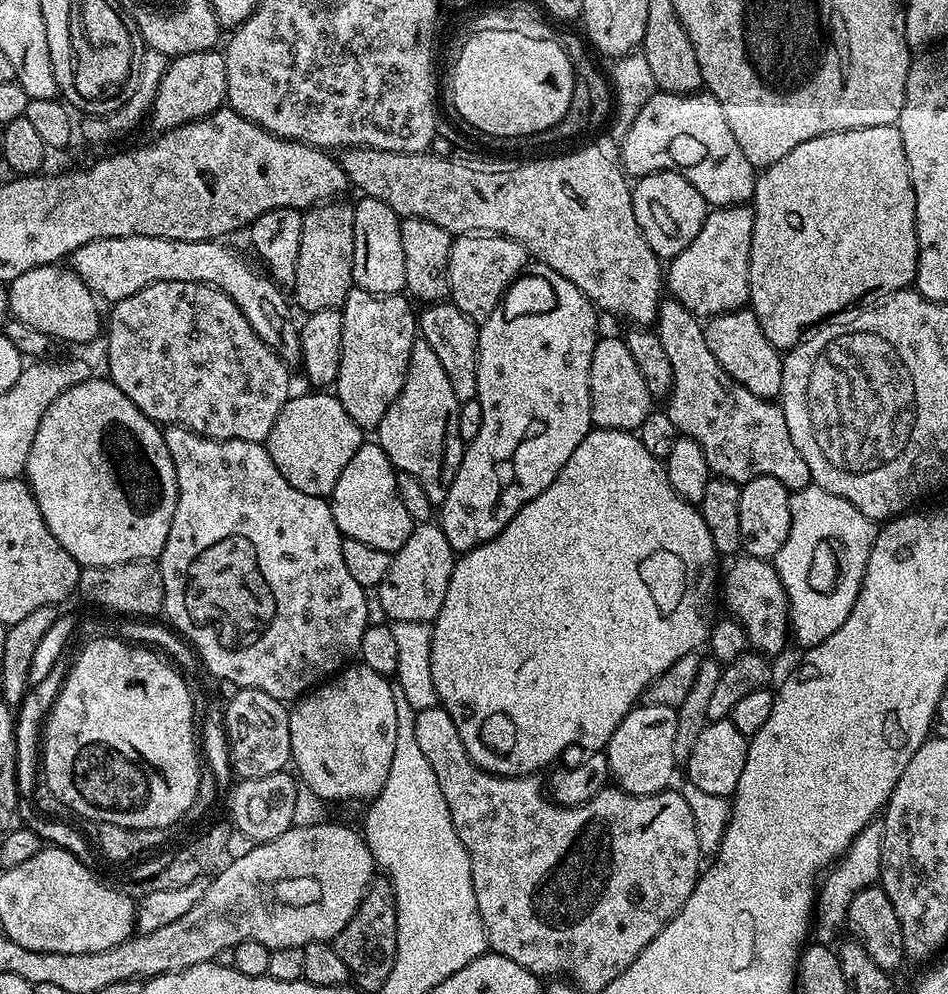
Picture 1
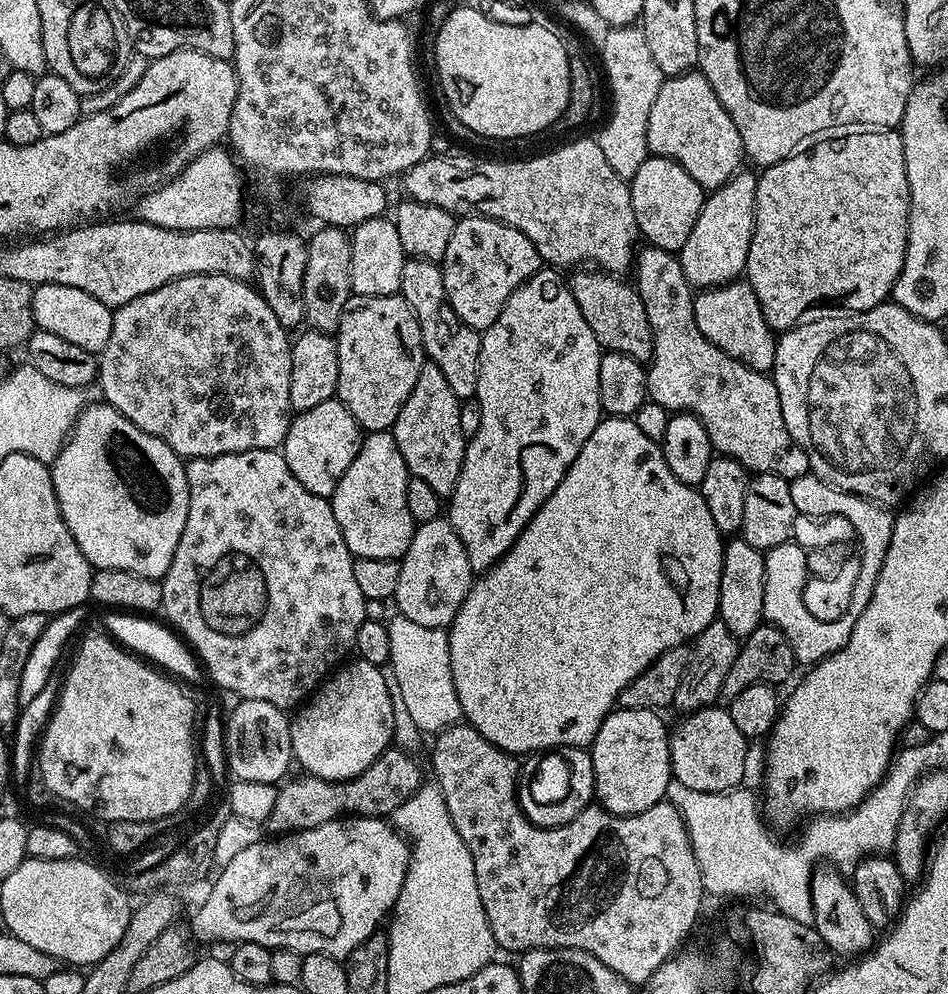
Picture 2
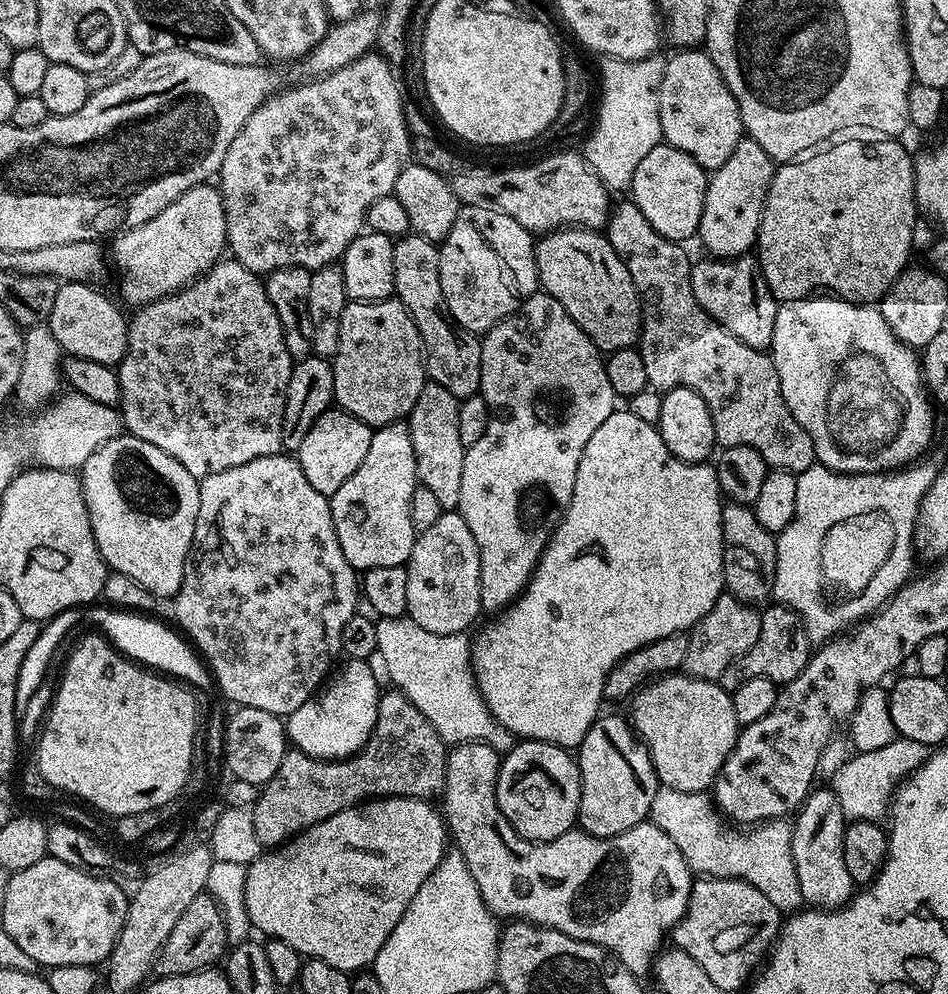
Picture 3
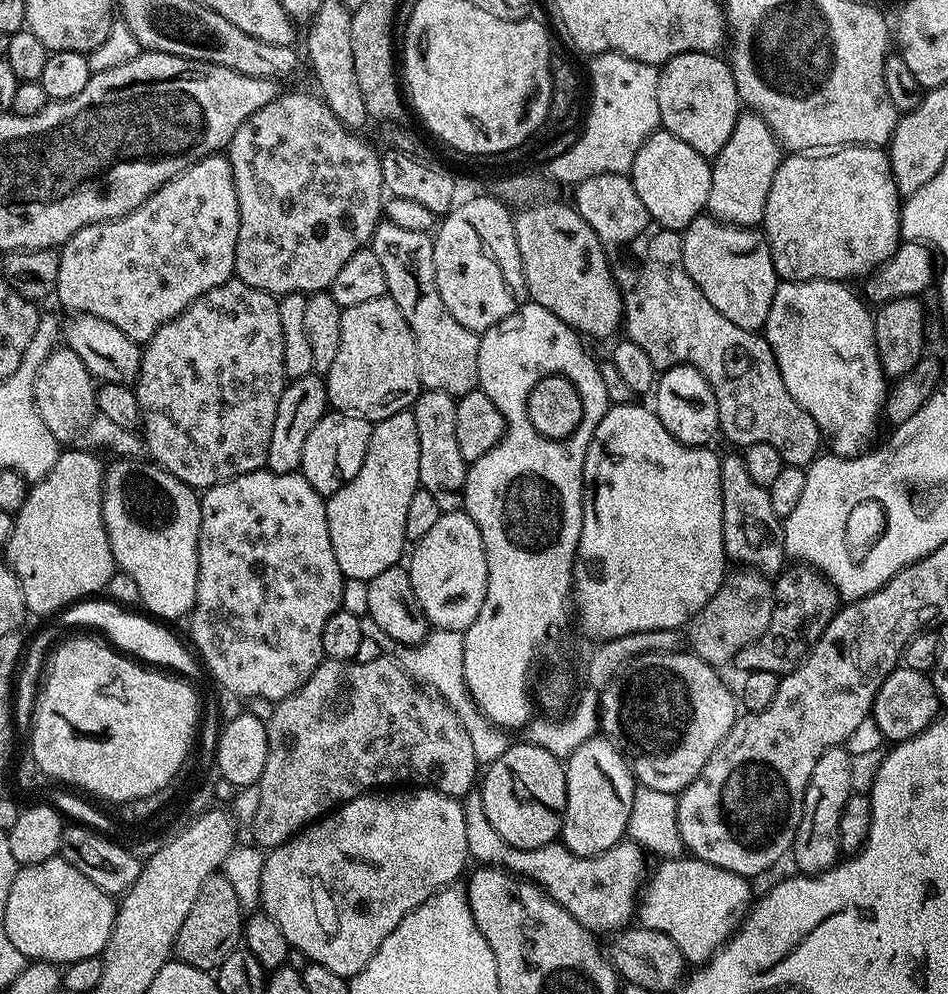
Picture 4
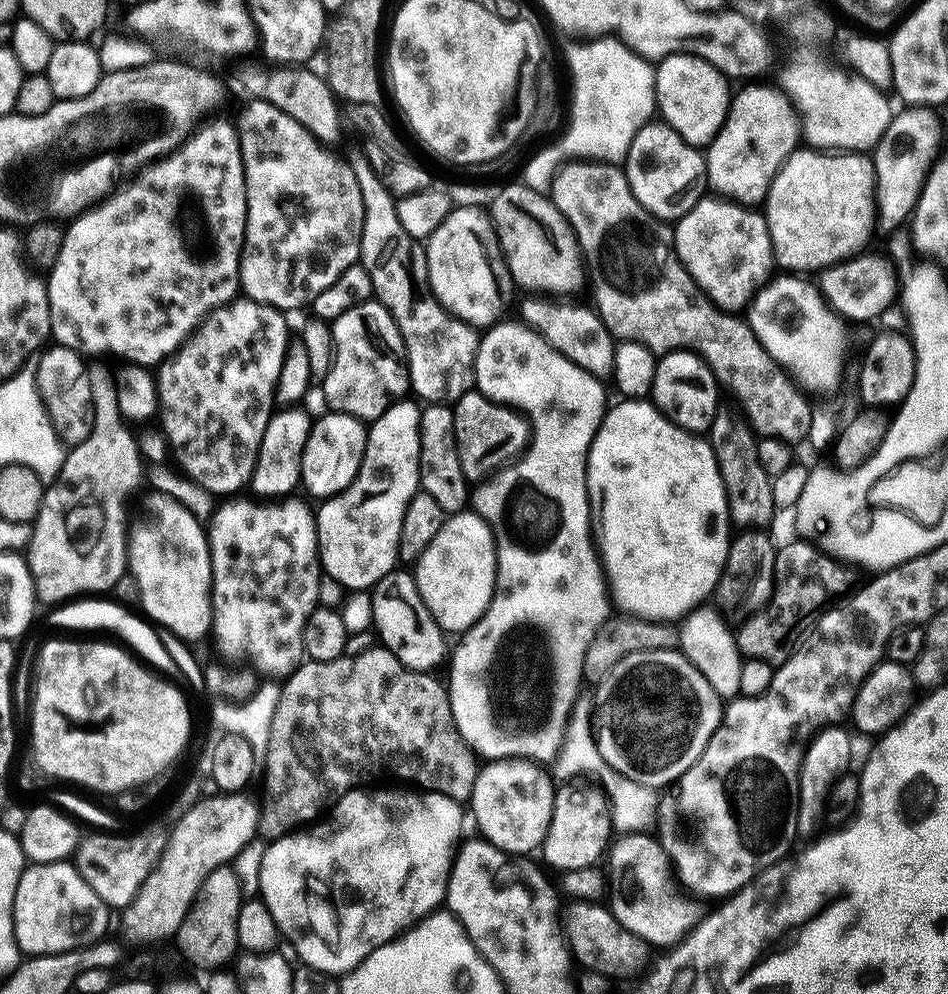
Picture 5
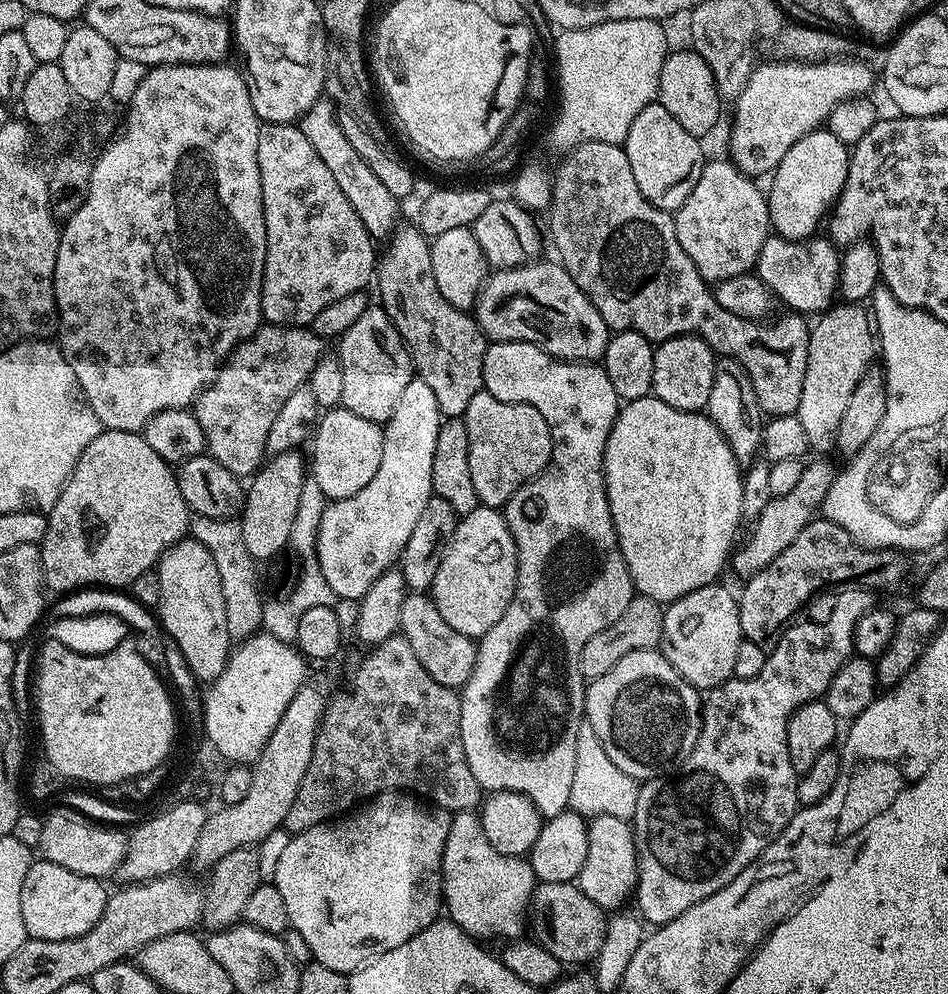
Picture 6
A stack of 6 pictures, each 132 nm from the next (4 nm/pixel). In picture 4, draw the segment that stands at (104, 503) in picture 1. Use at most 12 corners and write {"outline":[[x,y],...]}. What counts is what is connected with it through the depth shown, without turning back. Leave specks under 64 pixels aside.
{"outline":[[144,458],[104,478],[119,571],[164,622],[196,606],[200,496]]}

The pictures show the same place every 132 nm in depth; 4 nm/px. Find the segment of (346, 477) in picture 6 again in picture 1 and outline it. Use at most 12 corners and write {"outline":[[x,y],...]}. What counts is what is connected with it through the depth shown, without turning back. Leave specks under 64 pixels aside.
{"outline":[[324,390],[284,403],[266,447],[328,498],[366,436]]}

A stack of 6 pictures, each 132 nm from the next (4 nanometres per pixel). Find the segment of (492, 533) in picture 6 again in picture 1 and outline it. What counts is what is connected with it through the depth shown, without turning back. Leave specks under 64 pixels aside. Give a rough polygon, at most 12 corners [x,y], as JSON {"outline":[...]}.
{"outline":[[439,523],[416,524],[378,585],[395,622],[432,622],[454,553]]}

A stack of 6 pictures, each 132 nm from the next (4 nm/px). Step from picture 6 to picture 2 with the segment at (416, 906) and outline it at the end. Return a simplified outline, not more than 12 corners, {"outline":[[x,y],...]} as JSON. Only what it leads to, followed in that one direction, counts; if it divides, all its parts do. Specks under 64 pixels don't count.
{"outline":[[346,816],[260,838],[190,932],[343,961],[385,923],[410,844]]}

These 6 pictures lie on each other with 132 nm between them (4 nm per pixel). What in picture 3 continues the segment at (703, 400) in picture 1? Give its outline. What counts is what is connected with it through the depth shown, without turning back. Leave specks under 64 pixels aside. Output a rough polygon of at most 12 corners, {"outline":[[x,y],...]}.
{"outline":[[631,202],[610,246],[640,291],[648,388],[694,390],[720,448],[817,463],[767,351],[694,298],[685,245]]}

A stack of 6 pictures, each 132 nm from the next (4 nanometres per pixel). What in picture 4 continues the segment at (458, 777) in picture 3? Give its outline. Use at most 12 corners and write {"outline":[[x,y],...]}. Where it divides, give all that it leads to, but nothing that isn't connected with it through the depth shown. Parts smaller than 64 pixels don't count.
{"outline":[[483,795],[463,797],[477,865],[532,881],[589,932],[633,923],[645,849],[514,848]]}

